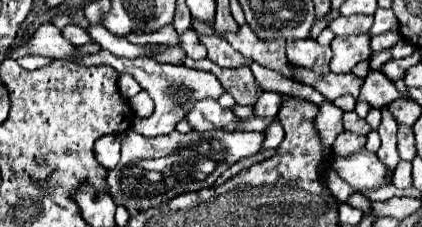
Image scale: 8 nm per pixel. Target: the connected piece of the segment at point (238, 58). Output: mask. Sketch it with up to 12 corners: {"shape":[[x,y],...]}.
{"shape":[[201,36],[207,58],[221,68],[249,66],[245,58],[219,36]]}

